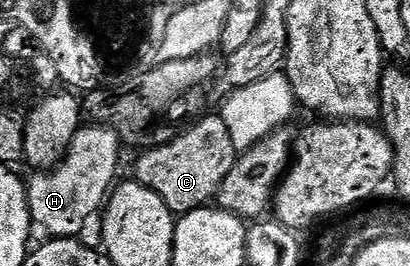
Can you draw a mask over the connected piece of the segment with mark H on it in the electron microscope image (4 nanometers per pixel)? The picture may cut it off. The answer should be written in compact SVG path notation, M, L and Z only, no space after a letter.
M82 125L71 141L68 155L48 173L34 174L37 176L28 180L29 218L46 231L46 236L80 236L85 222L102 210L115 183L121 143L122 136L108 125Z

